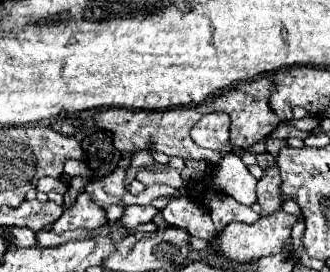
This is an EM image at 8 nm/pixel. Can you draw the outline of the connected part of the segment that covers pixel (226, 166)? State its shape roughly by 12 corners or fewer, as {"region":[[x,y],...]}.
{"region":[[237,155],[213,167],[211,183],[253,205],[257,179]]}

